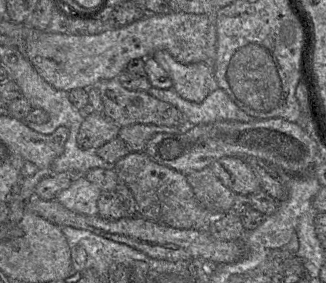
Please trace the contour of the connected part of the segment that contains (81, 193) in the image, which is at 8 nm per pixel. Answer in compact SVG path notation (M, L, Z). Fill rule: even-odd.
M78 176L55 200L67 209L85 215L97 215L101 189L85 176Z

